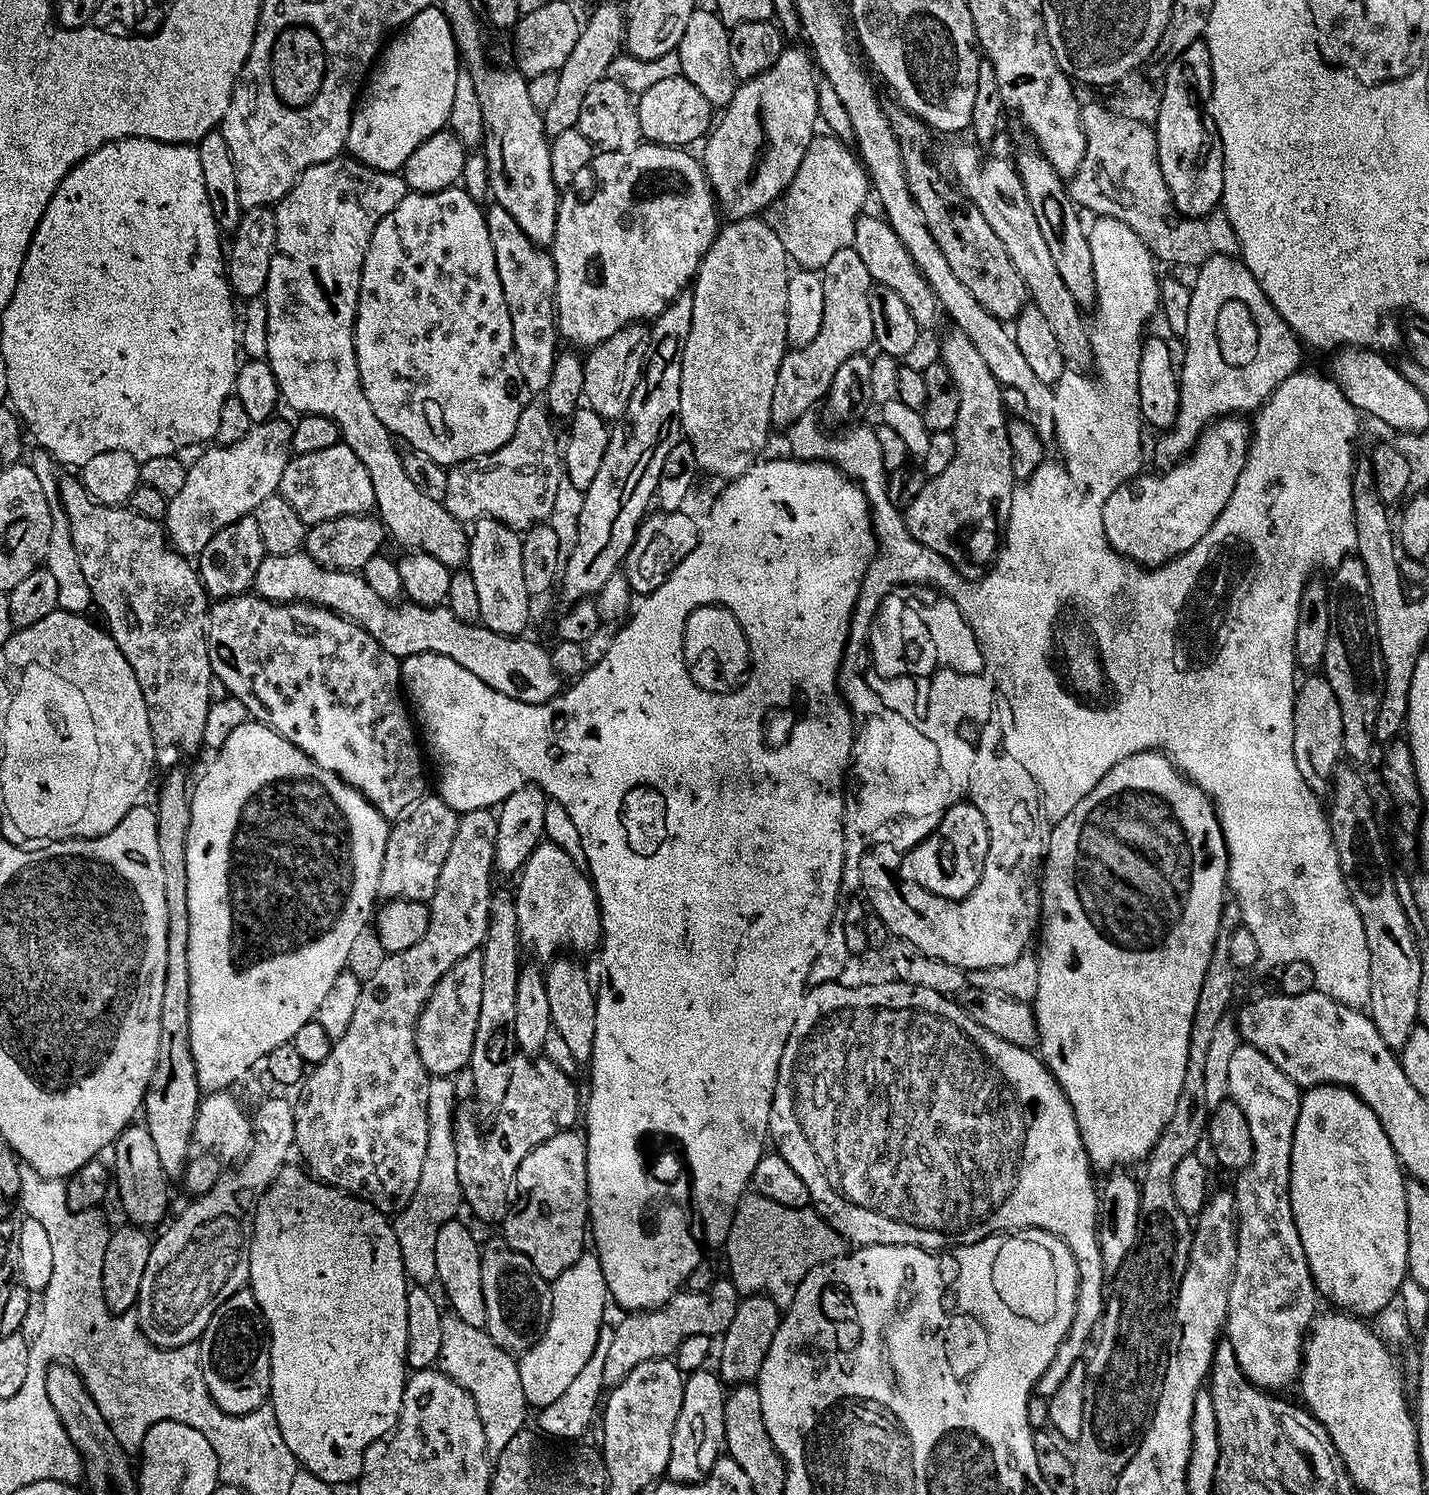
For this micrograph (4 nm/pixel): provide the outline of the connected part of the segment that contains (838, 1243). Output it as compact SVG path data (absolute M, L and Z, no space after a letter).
M748 1194L736 1205L731 1220L728 1268L732 1271L730 1279L740 1294L791 1297L808 1273L829 1260L840 1259L846 1252L844 1237L839 1236L815 1211L804 1206L787 1208L778 1202Z

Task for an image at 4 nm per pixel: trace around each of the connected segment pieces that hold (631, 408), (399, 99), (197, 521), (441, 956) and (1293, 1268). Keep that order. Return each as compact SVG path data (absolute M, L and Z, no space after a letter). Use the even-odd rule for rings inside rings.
M669 310L664 313L663 316L659 317L655 321L654 327L656 327L656 349L653 350L652 353L648 356L648 369L644 372L644 377L640 380L640 385L637 386L636 389L631 389L630 395L626 400L626 419L619 425L620 428L611 433L608 449L606 450L606 458L602 458L602 470L598 470L598 478L594 478L594 482L588 487L588 491L583 493L584 495L584 505L582 506L582 512L580 516L580 524L577 530L576 539L574 543L571 545L572 548L572 557L568 560L568 565L565 566L564 572L562 568L562 582L564 578L564 592L568 596L573 596L576 602L583 601L585 598L595 597L602 589L604 588L606 582L612 579L613 576L617 575L618 569L616 568L625 563L628 559L628 551L631 550L632 544L636 541L636 530L638 525L645 519L646 513L653 507L654 497L656 495L656 487L658 486L659 478L658 475L663 468L663 463L666 462L667 454L670 447L670 441L672 439L672 424L674 428L674 421L680 415L680 371L682 370L682 362L680 361L680 357L682 355L682 341L687 333L688 326L690 323L689 317L687 315L684 316L680 312L676 312L677 310Z
M443 7L427 8L413 20L409 20L403 31L383 49L372 74L372 81L364 92L364 101L361 104L359 101L358 107L353 111L346 148L351 159L359 160L367 168L372 168L375 172L396 174L418 150L418 146L445 131L452 118L454 94L458 90L458 78L462 74L462 57Z
M271 423L253 427L237 444L216 446L188 468L186 486L167 505L166 536L171 547L185 558L199 557L224 528L247 520L256 508L280 491L282 474L290 459L290 436Z
M485 810L483 812L465 812L463 813L463 815L459 817L458 823L456 825L456 833L452 835L452 845L450 846L450 854L446 854L446 862L442 866L442 874L438 878L438 886L436 887L436 894L435 896L432 897L430 901L430 915L428 918L428 933L424 935L424 937L422 938L422 942L418 942L418 946L414 946L413 948L411 948L410 950L406 950L405 952L397 952L395 954L389 955L382 962L382 966L379 967L378 972L374 974L373 976L368 976L368 978L363 981L363 988L361 990L360 998L357 1002L357 1010L355 1010L354 1012L354 1018L353 1018L352 1025L349 1026L349 1032L346 1033L346 1035L342 1039L340 1039L340 1041L335 1045L335 1047L333 1047L332 1053L330 1053L329 1057L326 1058L323 1064L319 1065L319 1067L317 1067L315 1071L313 1071L316 1073L314 1073L313 1076L311 1073L311 1075L309 1075L307 1079L303 1081L302 1087L299 1089L299 1092L301 1091L300 1098L298 1098L299 1108L334 1108L334 1114L330 1114L330 1116L336 1116L334 1120L346 1120L346 1136L348 1136L348 1144L356 1144L356 1142L358 1142L358 1144L356 1144L356 1146L358 1146L358 1162L354 1164L354 1168L358 1168L358 1182L348 1182L348 1184L346 1184L346 1190L344 1191L344 1193L347 1196L355 1196L356 1199L358 1200L365 1200L365 1202L367 1202L368 1204L373 1204L376 1209L378 1209L380 1212L383 1212L385 1214L399 1213L401 1209L403 1209L405 1206L407 1206L407 1204L410 1203L410 1201L412 1201L412 1195L416 1193L416 1187L418 1186L418 1182L420 1181L420 1174L422 1172L422 1166L424 1165L424 1158L426 1154L428 1153L428 1149L430 1147L430 1131L428 1132L428 1115L430 1115L430 1109L428 1107L428 1086L430 1083L430 1077L428 1075L427 1070L425 1070L425 1068L422 1066L422 1062L420 1061L420 1055L418 1054L416 1050L416 1025L419 1021L420 1013L423 1011L423 1008L425 1007L425 1005L428 1004L428 999L429 997L432 996L432 991L434 991L434 989L436 989L436 987L438 986L438 982L442 982L442 978L445 976L445 974L447 974L447 972L449 972L451 968L453 968L453 966L457 964L458 961L460 961L462 958L466 958L468 955L470 955L470 953L477 951L478 940L476 944L476 920L475 920L476 907L478 907L480 904L480 883L482 883L483 880L486 879L488 876L488 860L490 864L490 854L495 853L496 851L497 823L498 823L497 817L493 815L491 811L488 811L488 810Z
M1240 1108L1248 1123L1250 1138L1253 1139L1255 1161L1251 1167L1241 1171L1235 1178L1236 1214L1238 1217L1238 1235L1234 1255L1234 1271L1228 1285L1228 1319L1226 1336L1232 1343L1232 1352L1236 1355L1235 1367L1239 1368L1248 1383L1255 1384L1261 1390L1280 1394L1283 1388L1297 1383L1302 1367L1302 1351L1312 1322L1318 1314L1316 1300L1318 1289L1311 1272L1308 1271L1308 1259L1304 1247L1300 1245L1300 1235L1296 1232L1296 1223L1292 1220L1292 1182L1291 1167L1285 1166L1292 1159L1292 1143L1296 1133L1296 1123L1300 1108Z

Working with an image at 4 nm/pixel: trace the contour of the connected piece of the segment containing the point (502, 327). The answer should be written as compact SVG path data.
M460 186L447 188L445 192L429 192L427 194L409 194L398 207L393 210L386 218L382 218L382 222L376 227L373 234L373 240L370 242L368 253L365 256L364 273L361 275L361 292L360 305L357 308L356 322L356 350L357 364L360 371L361 386L364 387L365 397L369 400L370 406L373 407L373 412L378 418L378 422L392 434L397 441L405 440L410 447L416 452L421 452L428 460L433 460L436 464L441 464L444 470L451 470L457 466L467 465L469 462L476 462L479 456L488 456L499 453L500 449L504 448L509 439L515 434L515 428L518 426L519 416L522 411L522 404L516 401L516 396L512 393L512 376L514 380L514 372L508 369L508 359L513 359L516 347L514 346L514 334L512 333L512 319L508 313L506 306L506 298L502 290L502 282L498 278L498 266L494 258L494 246L490 238L490 230L486 219L485 209L479 208L466 193L460 189Z

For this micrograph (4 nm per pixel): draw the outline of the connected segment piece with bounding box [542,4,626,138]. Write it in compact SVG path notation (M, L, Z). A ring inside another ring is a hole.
M604 4L592 17L588 24L583 25L578 42L565 62L564 67L558 73L560 85L554 102L549 106L548 111L543 113L544 130L549 137L555 138L573 131L577 127L580 112L580 101L582 87L580 80L588 80L589 85L596 84L605 79L607 67L611 62L621 55L622 41L626 36L626 16L623 11L619 12L612 4Z

